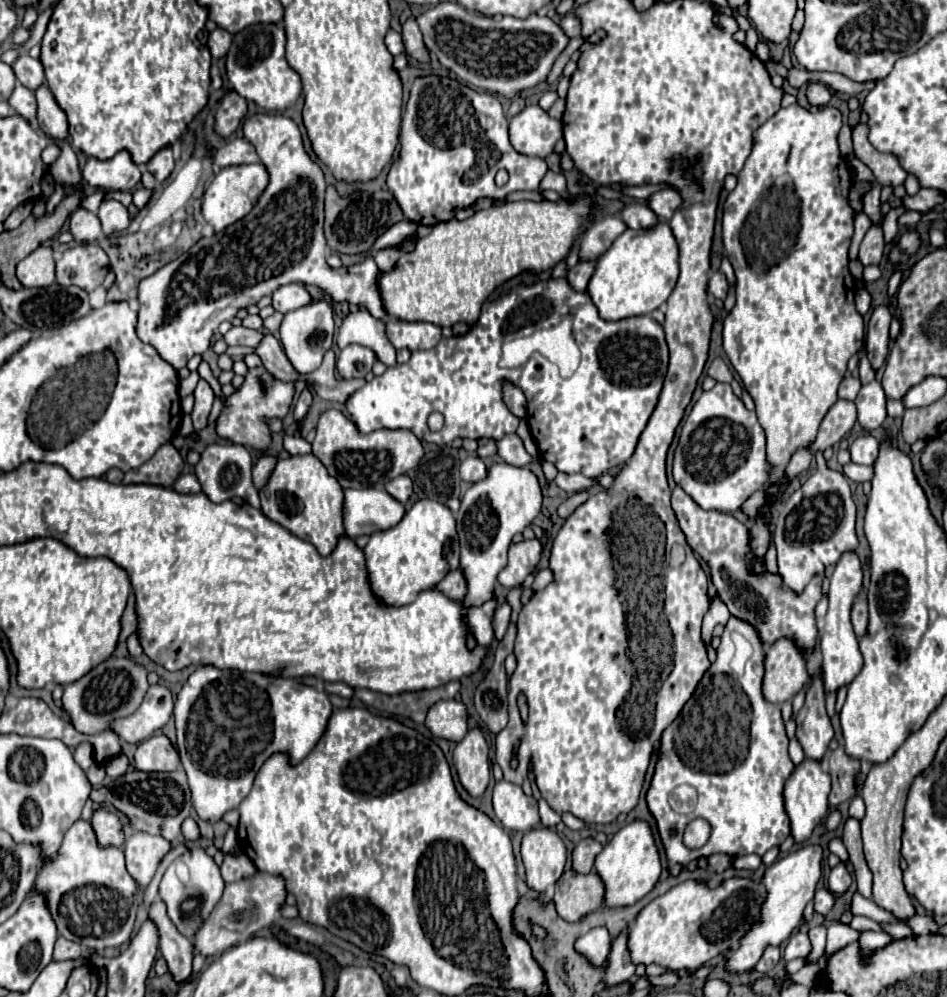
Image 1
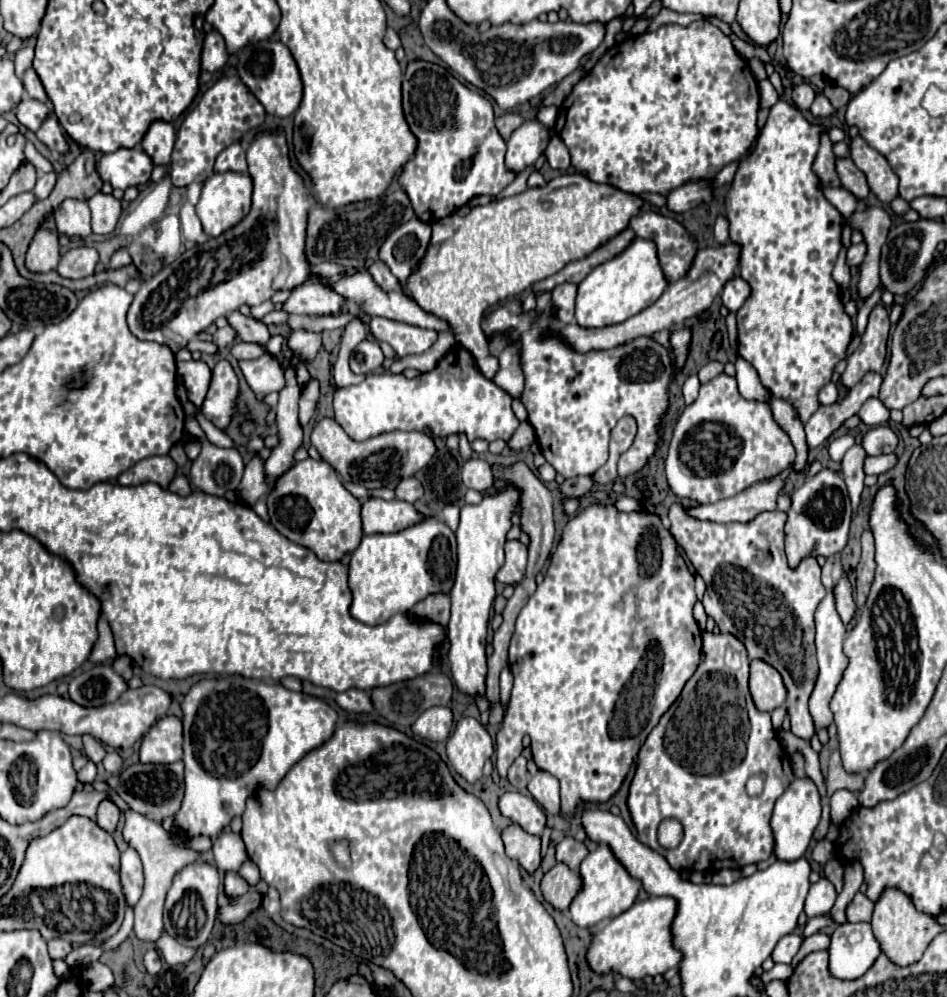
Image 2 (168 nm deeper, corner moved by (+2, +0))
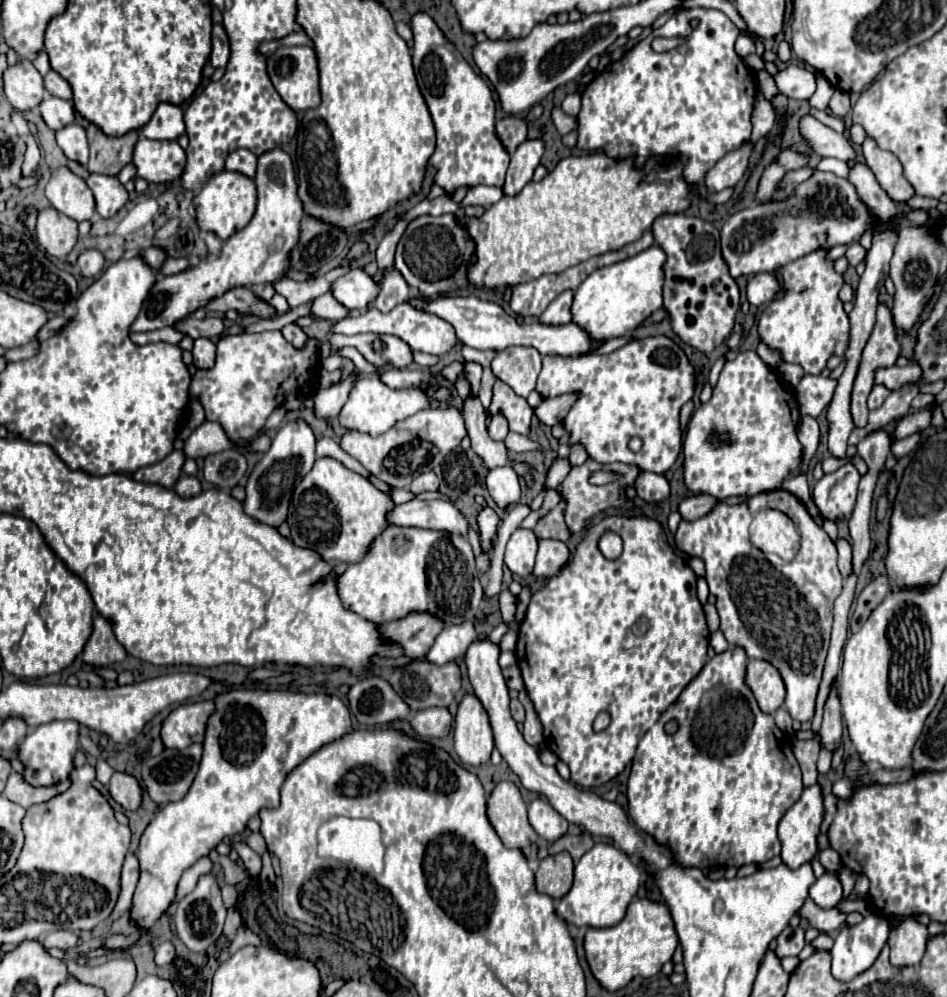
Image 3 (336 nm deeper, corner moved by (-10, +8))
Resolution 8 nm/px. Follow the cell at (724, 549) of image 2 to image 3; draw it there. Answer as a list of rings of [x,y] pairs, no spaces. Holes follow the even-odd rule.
[[[772,490],[772,492],[760,492],[752,496],[744,504],[728,506],[718,504],[708,516],[698,518],[694,522],[682,520],[676,530],[676,544],[680,550],[684,550],[690,556],[700,556],[706,562],[706,582],[710,586],[710,594],[716,596],[716,608],[720,614],[720,630],[724,632],[728,644],[740,644],[750,658],[768,660],[774,664],[786,684],[786,708],[794,720],[810,722],[816,708],[816,694],[824,672],[824,660],[828,652],[830,642],[830,628],[832,628],[832,606],[838,594],[842,592],[842,576],[836,566],[836,546],[828,538],[828,534],[814,524],[812,516],[808,514],[806,506],[790,492],[786,490]],[[768,508],[776,508],[780,512],[786,512],[786,516],[796,524],[800,532],[800,550],[794,556],[792,562],[782,564],[780,568],[772,566],[768,558],[752,546],[748,528],[752,524],[752,512],[762,512]]]

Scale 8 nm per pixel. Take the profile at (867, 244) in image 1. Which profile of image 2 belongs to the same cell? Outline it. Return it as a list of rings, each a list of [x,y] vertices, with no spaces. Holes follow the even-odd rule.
[[[860,242],[860,244],[856,244],[856,246],[850,246],[850,248],[848,248],[848,254],[846,254],[846,264],[848,264],[848,266],[860,266],[862,260],[864,260],[864,256],[866,256],[866,246],[864,246],[864,242]]]

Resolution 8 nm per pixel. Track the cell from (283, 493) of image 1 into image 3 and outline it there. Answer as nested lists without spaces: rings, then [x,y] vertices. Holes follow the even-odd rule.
[[[318,458],[292,494],[288,526],[296,546],[316,550],[328,562],[358,562],[370,542],[386,528],[386,512],[392,508],[388,494],[380,492],[366,478],[348,470],[334,458]]]

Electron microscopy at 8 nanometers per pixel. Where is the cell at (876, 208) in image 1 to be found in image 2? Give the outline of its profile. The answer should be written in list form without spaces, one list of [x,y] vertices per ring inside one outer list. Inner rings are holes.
[[[836,158],[836,172],[846,190],[850,190],[858,200],[866,198],[866,194],[870,192],[868,184],[866,184],[866,176],[854,166],[854,162],[850,158]]]

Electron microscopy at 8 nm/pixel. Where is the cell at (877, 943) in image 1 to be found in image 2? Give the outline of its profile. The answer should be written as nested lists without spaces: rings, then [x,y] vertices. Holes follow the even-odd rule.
[[[866,922],[840,924],[830,940],[828,972],[834,978],[856,980],[880,956],[880,944]]]

